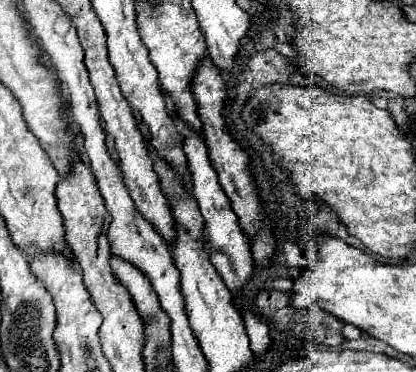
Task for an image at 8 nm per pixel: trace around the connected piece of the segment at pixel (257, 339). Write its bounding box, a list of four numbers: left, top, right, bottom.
[244,313,270,355]

